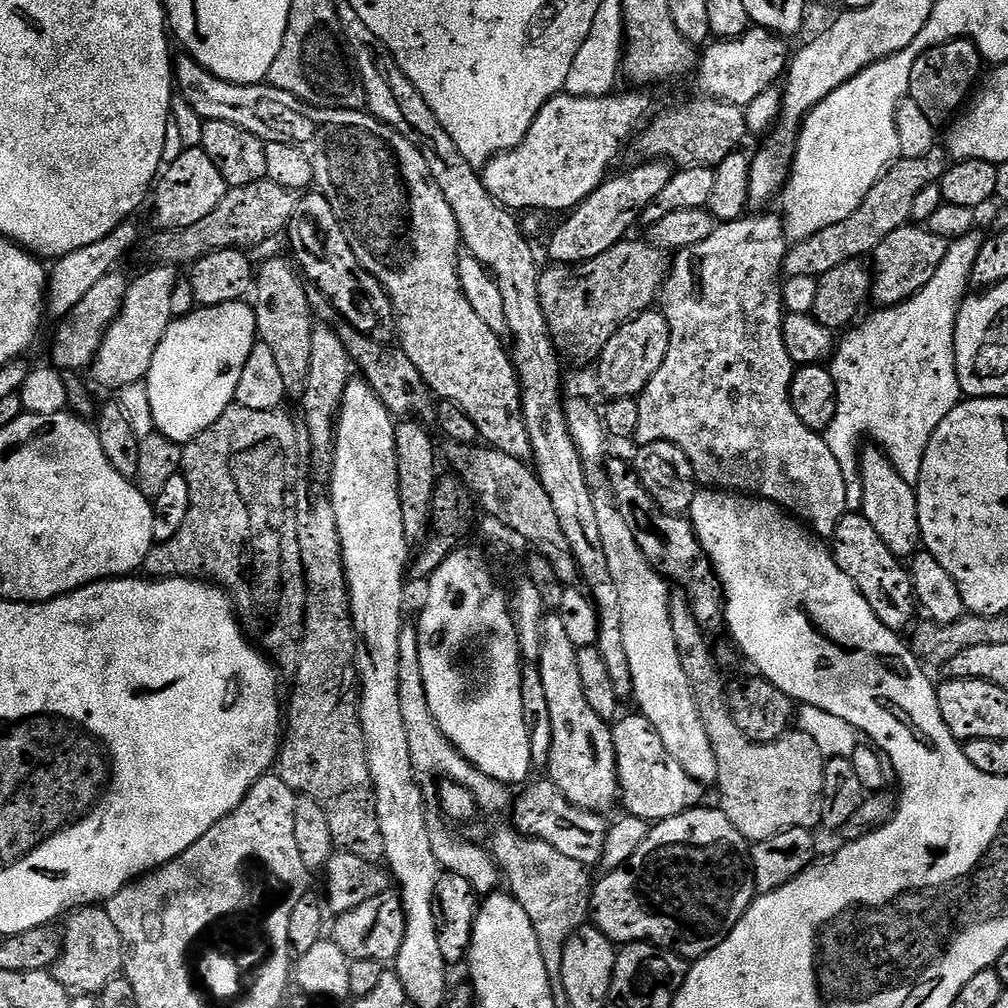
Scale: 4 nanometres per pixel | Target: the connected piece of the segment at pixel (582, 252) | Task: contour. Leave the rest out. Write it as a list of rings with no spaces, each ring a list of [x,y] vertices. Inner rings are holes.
[[[662,161],[640,162],[637,168],[629,172],[609,175],[603,184],[593,190],[582,203],[571,209],[563,217],[564,220],[552,232],[548,240],[548,256],[553,265],[581,264],[590,262],[590,258],[598,258],[598,254],[606,254],[610,246],[625,239],[632,227],[637,227],[640,216],[658,198],[658,193],[670,182],[673,165]]]

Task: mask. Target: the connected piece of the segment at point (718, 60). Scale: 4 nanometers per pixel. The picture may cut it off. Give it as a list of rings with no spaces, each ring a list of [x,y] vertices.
[[[755,26],[733,40],[709,43],[696,66],[696,84],[704,91],[701,93],[705,97],[745,109],[754,98],[758,98],[758,94],[773,87],[785,75],[790,63],[790,48],[788,52],[784,44],[787,43],[776,33]]]

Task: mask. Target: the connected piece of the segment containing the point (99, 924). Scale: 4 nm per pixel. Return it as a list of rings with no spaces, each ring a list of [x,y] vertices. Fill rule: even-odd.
[[[85,906],[73,911],[67,920],[68,925],[62,928],[62,951],[54,965],[54,974],[69,992],[96,996],[123,973],[126,959],[124,939],[118,934],[118,926],[110,922],[107,907]]]

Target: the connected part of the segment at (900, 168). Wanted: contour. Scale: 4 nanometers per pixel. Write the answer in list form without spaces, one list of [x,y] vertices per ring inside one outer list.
[[[940,146],[922,154],[922,158],[897,159],[881,175],[870,194],[866,194],[862,206],[858,206],[858,210],[854,210],[850,218],[842,218],[842,222],[826,226],[826,230],[818,230],[818,234],[805,240],[797,240],[789,247],[784,259],[783,275],[819,278],[822,274],[834,270],[834,266],[842,266],[842,262],[859,260],[875,252],[886,237],[894,234],[894,230],[905,227],[912,220],[914,197],[926,186],[940,181],[949,163],[947,151]]]

